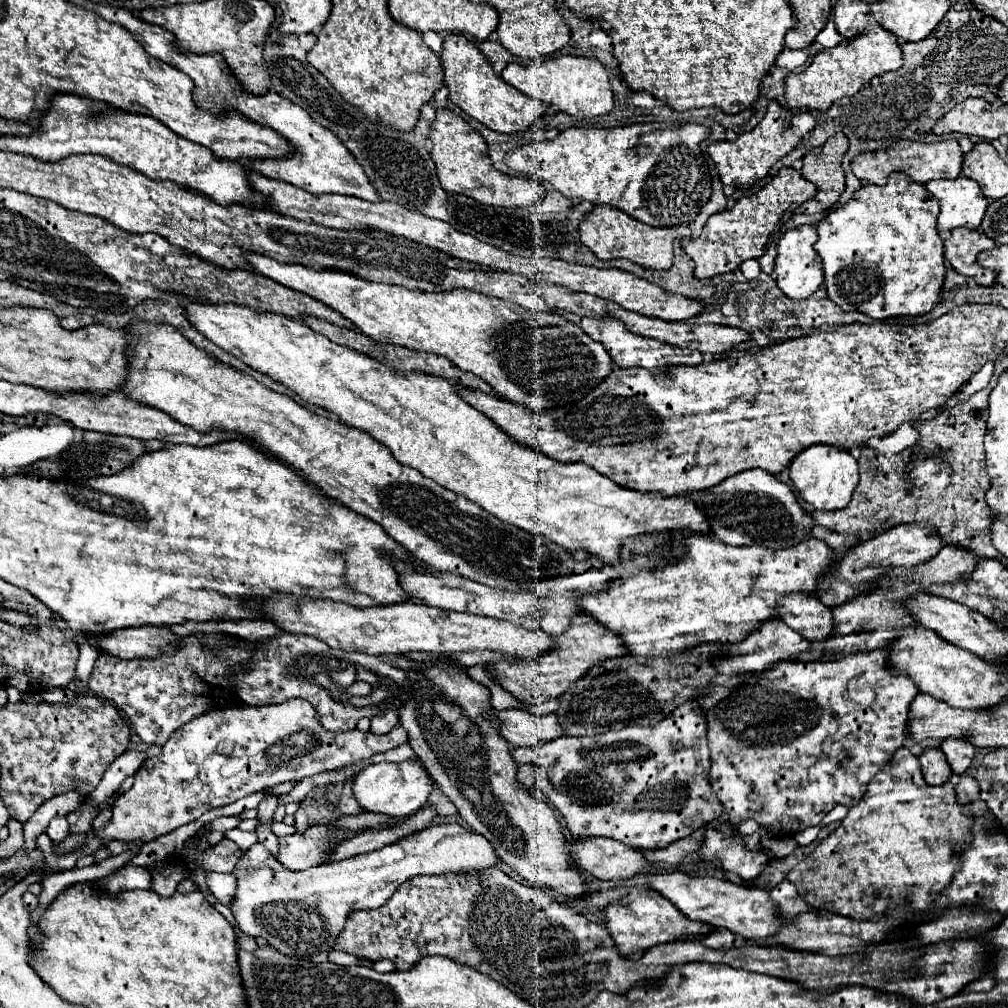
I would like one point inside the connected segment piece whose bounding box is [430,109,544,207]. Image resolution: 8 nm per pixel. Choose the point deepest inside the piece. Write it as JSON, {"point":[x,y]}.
{"point":[463,165]}

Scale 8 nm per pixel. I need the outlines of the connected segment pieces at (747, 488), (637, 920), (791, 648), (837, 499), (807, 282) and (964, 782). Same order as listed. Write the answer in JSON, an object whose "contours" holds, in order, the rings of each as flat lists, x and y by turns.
{"contours":[[[762,469,738,473,716,487,694,491,690,497,708,519,710,533,728,545,764,545,780,549,806,539,814,525,812,517,798,505,792,489,776,475,764,473]],[[646,891,646,895,640,895,638,899,628,903,608,905,602,913,606,919,606,929,612,933,612,939,616,943,616,949,630,961,638,961,646,949,658,943,672,943,684,935,706,935,712,931,712,925,690,921,658,891]],[[780,619,762,621,752,633,754,653,750,653,750,673,764,671,778,661,796,661,800,653,808,651,808,641,792,631]],[[810,445,808,449,796,455,796,459,788,465,788,469,790,469,790,479,798,489,800,497,810,505,814,505,814,509,822,511,846,507,858,485,856,459,846,449,834,445]],[[800,225,800,227,786,231,778,243,778,257,776,257,774,275,776,275,778,287,790,299,806,299,824,283,824,271,820,265,820,257,814,251,816,239,818,239,818,235,816,235,814,225]],[[960,775,960,783,956,785,956,793,958,793,958,801,960,803,976,801,978,795,980,795,980,789,978,789,976,779,970,777,970,775]]]}

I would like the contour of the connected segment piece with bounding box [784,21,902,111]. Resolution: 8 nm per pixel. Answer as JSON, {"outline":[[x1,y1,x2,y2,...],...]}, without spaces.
{"outline":[[870,21,870,29,848,43,840,43,834,49,820,51,806,71,786,77,786,105,788,109,816,109,826,111,832,103,842,97,856,95,872,77,896,71,902,67,902,51,892,33,880,27,876,21]]}

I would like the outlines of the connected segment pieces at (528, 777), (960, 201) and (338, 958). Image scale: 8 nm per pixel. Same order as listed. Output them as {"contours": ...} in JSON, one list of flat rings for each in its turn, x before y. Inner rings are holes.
{"contours":[[[518,765,518,781,524,783,526,789,530,789,534,785,534,777,536,775,536,767,532,765]],[[958,177,954,181,938,179,928,181,926,189,940,199,938,231,952,231,956,227,980,227,988,203,976,181,968,177]],[[332,951,332,953,328,955,328,961,340,963,340,965,360,965,360,959,358,959,358,957,348,955,348,953,342,953,342,951]]]}

